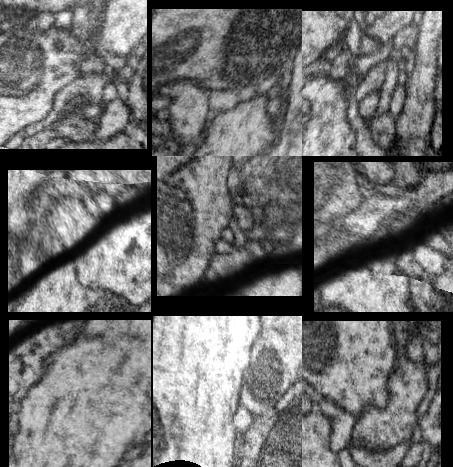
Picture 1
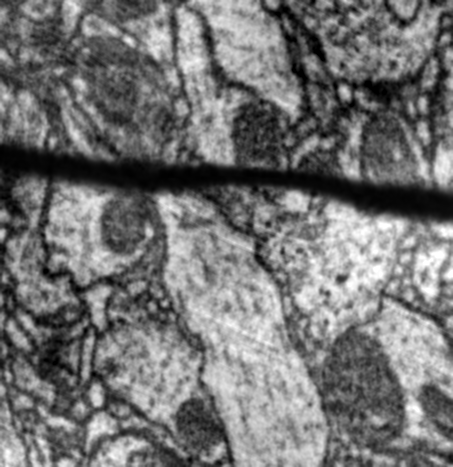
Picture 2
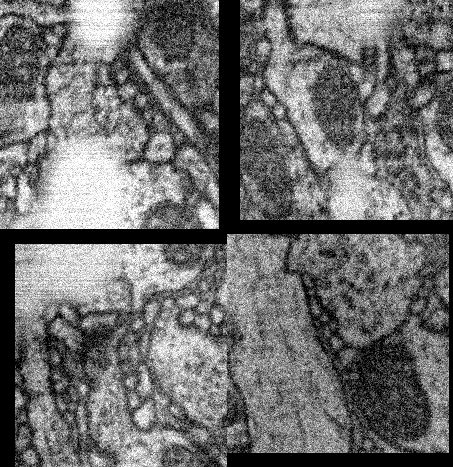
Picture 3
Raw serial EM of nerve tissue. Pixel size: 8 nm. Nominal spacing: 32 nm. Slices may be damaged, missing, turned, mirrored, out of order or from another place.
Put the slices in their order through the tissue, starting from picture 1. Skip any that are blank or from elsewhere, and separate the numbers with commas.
1, 2, 3

